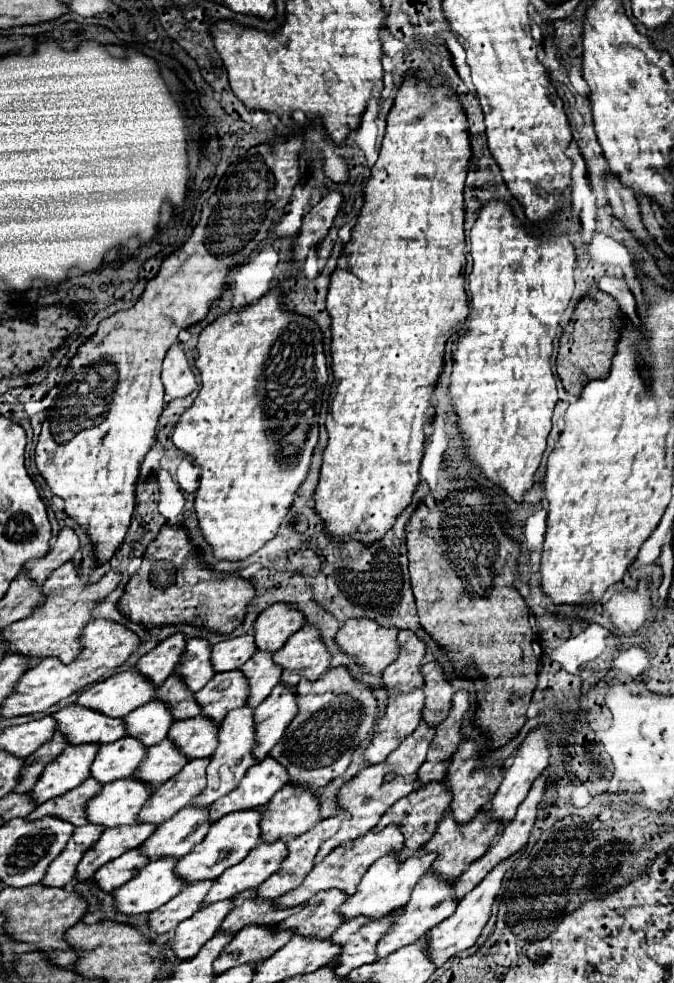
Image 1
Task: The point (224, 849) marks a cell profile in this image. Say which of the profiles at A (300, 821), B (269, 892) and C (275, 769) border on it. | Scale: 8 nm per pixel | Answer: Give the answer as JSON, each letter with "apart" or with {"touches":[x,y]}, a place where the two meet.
{"A":{"touches":[261,823]},"B":"apart","C":{"touches":[236,810]}}

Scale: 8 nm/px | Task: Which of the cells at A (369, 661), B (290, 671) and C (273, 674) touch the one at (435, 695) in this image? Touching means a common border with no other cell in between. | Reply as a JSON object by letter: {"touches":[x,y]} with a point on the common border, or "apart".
{"A":"apart","B":"apart","C":"apart"}

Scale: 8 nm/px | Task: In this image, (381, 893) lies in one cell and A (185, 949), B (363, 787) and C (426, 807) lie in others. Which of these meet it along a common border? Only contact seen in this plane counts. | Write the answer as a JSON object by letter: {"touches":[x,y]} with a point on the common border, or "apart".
{"A":"apart","B":"apart","C":{"touches":[412,853]}}

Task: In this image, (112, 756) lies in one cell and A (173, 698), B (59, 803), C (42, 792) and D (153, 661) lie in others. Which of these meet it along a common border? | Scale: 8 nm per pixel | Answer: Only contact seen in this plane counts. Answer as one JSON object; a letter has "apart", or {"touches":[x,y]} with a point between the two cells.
{"A":"apart","B":{"touches":[96,779]},"C":{"touches":[94,759]},"D":"apart"}

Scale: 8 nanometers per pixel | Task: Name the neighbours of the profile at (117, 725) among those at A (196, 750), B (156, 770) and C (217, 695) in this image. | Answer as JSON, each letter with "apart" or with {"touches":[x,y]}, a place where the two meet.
{"A":"apart","B":"apart","C":"apart"}

